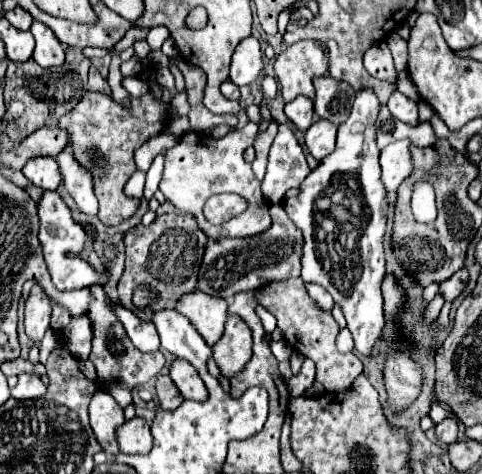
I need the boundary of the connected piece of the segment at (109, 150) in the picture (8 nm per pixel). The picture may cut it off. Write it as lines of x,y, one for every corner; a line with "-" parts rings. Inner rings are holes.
87,92
81,98
81,102
75,106
75,110
71,110
67,116
59,120
59,126
69,132
71,138
69,146
73,148
75,158
85,168
89,168
95,178
95,196
103,206
103,214
97,214
99,220
107,226
113,226
129,218
139,206
137,198
127,198
123,194
125,182
137,170
133,160
133,150
139,148
143,142
147,142
151,136
165,130
167,126
165,106
159,104
151,94
147,94
143,98
133,98
131,108
125,110
109,96
-
93,148
103,148
103,150
97,156
93,156

